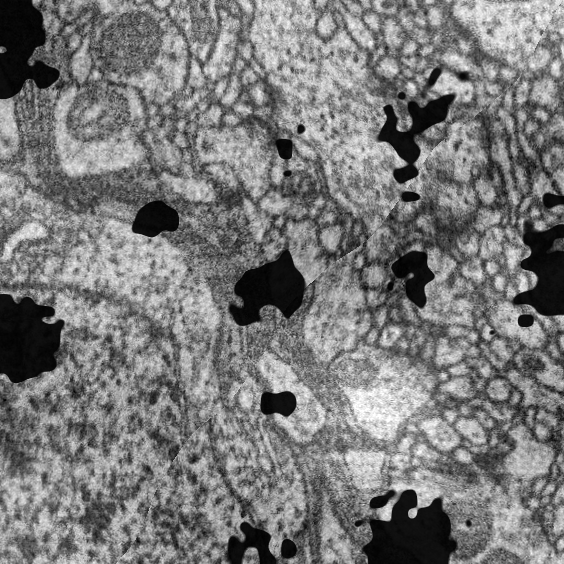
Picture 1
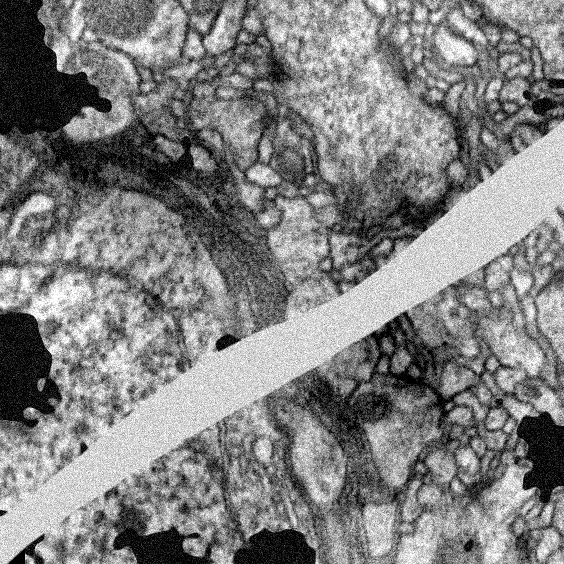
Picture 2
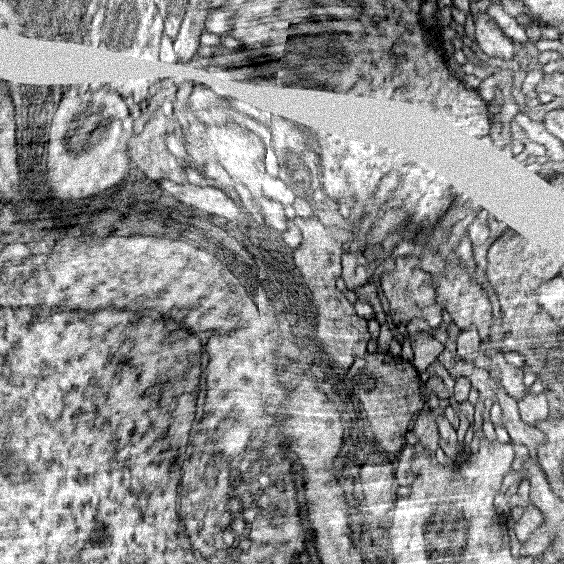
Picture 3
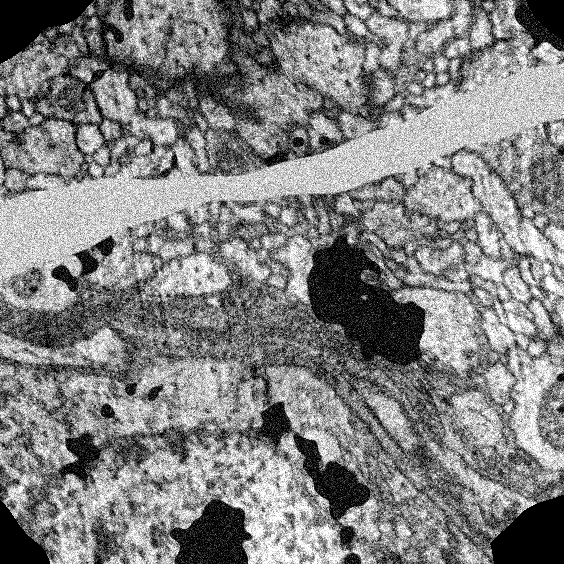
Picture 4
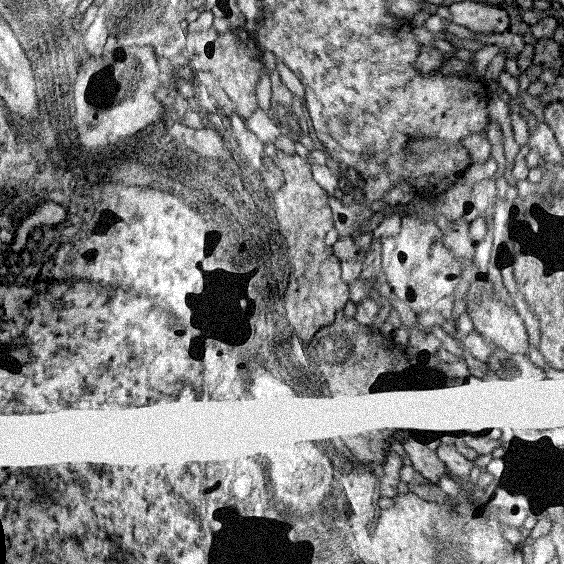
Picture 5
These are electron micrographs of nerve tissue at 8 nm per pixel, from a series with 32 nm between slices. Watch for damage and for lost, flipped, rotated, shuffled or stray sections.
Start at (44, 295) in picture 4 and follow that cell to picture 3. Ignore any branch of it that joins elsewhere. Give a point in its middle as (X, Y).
(89, 142)

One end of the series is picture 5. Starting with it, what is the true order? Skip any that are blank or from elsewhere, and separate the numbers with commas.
5, 1, 2, 3, 4

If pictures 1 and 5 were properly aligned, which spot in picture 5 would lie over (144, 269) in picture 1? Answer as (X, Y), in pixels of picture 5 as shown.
(166, 250)

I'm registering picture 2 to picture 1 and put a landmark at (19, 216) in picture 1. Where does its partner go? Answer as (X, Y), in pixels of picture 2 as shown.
(27, 186)

